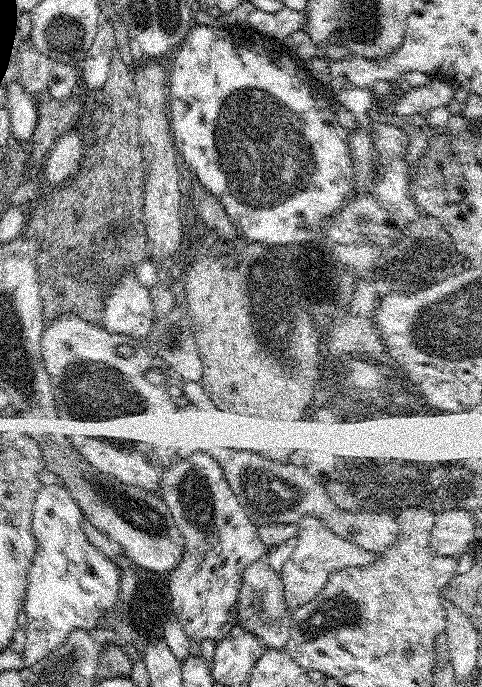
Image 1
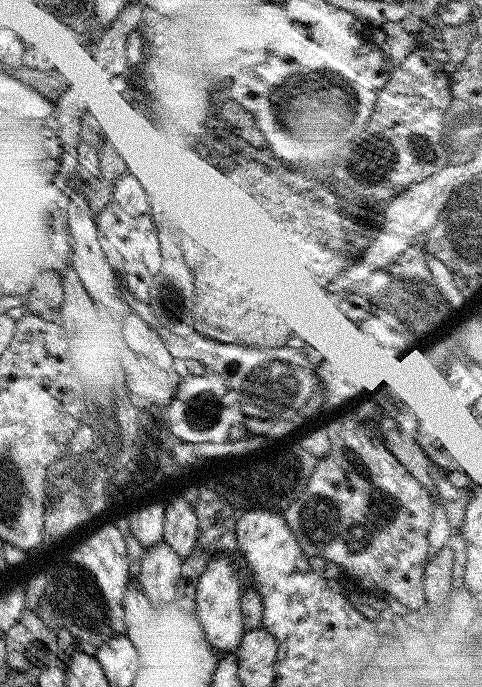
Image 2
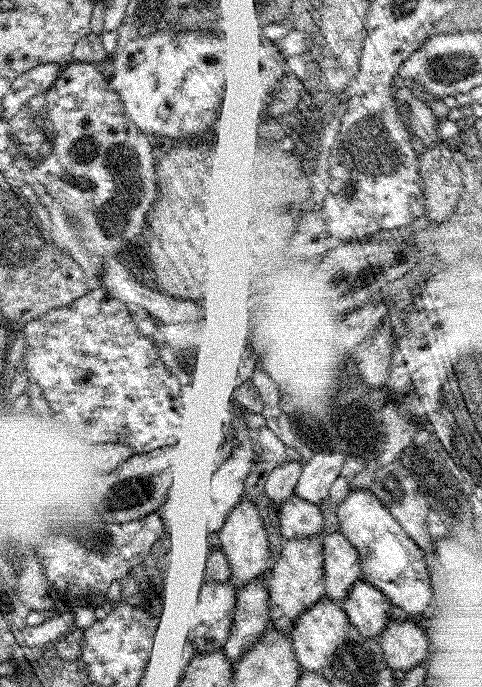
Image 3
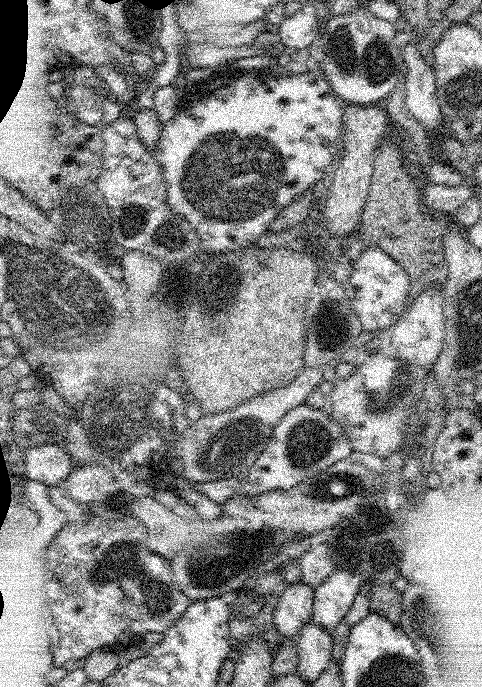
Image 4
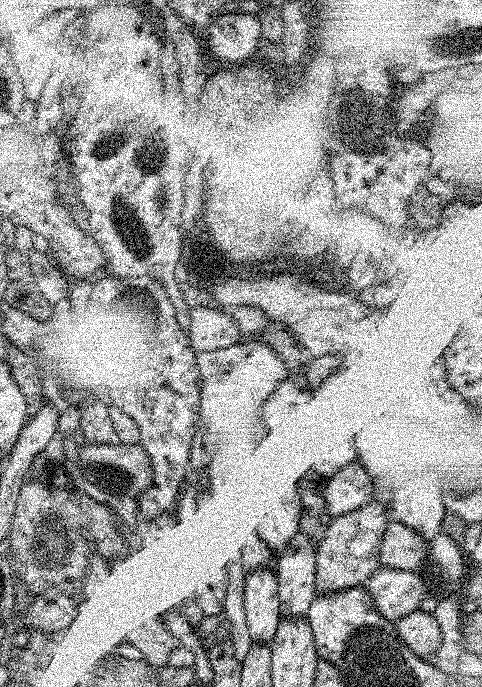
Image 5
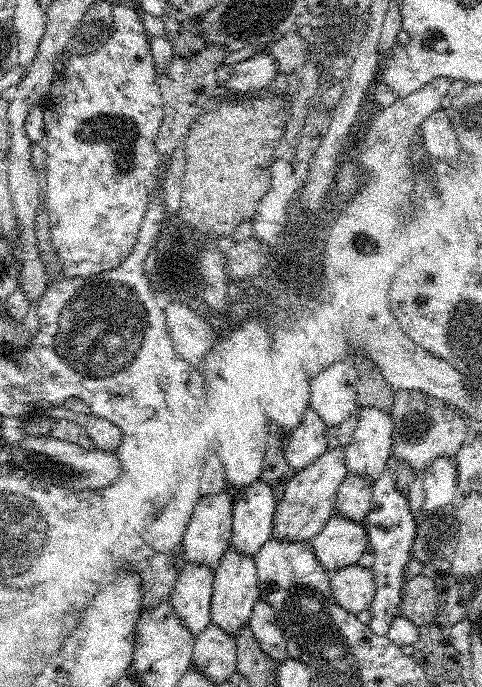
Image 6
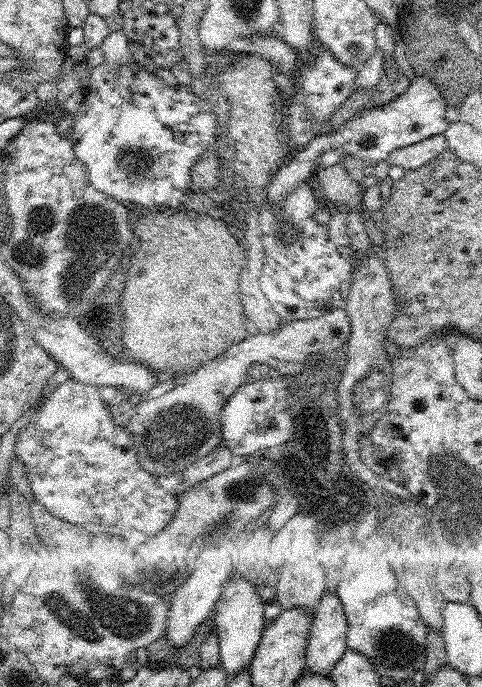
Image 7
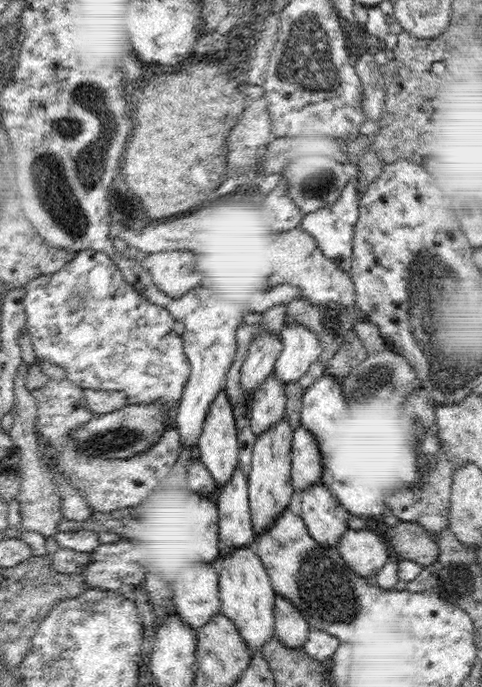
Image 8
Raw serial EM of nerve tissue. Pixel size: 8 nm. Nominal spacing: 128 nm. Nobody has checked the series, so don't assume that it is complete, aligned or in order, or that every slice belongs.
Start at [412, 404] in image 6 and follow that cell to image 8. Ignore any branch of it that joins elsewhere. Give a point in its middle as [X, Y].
[374, 391]

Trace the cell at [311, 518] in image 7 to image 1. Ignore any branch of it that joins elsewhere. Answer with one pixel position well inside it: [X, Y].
[165, 673]

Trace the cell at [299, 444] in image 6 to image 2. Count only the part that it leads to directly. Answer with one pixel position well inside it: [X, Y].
[160, 572]

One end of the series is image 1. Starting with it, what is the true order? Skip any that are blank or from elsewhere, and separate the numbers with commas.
1, 4, 2, 7, 3, 8, 5, 6

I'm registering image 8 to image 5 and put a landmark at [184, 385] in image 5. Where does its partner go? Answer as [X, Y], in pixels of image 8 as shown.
[163, 337]

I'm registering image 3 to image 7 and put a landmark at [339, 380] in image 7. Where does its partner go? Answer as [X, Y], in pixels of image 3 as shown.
[385, 312]

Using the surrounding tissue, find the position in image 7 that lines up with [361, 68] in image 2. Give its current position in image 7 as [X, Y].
[90, 132]

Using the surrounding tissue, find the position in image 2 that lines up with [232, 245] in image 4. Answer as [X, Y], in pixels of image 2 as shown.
[309, 171]

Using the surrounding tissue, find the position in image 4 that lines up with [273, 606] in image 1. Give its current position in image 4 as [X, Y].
[200, 565]

